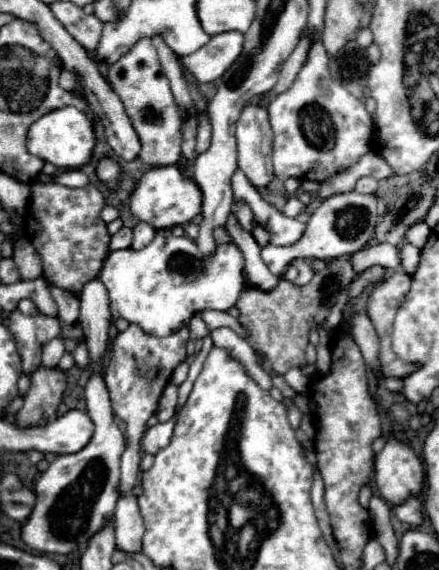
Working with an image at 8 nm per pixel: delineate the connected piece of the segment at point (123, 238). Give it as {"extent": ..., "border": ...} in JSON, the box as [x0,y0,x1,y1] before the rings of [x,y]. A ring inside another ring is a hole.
{"extent":[111,226,133,250],"border":[[[123,226],[117,234],[111,236],[111,250],[123,250],[123,248],[129,248],[129,246],[131,246],[131,240],[133,240],[133,230]]]}

